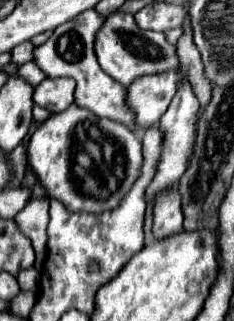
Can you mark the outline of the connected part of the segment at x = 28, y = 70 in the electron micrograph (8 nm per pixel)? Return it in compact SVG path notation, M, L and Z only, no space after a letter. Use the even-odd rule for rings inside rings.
M27 62L27 64L23 64L23 66L19 68L17 76L25 78L25 80L27 80L29 84L33 84L33 86L37 86L41 80L45 80L45 74L41 74L41 70L39 70L39 66L37 66L35 62Z

